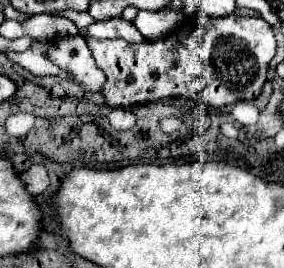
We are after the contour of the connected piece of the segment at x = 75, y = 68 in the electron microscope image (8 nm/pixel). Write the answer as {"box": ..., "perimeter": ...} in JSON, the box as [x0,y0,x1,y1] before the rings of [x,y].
{"box":[47,38,105,92],"perimeter":[[[67,38],[49,44],[47,58],[61,70],[73,76],[85,92],[101,92],[105,74],[97,68],[93,54],[83,38]]]}

